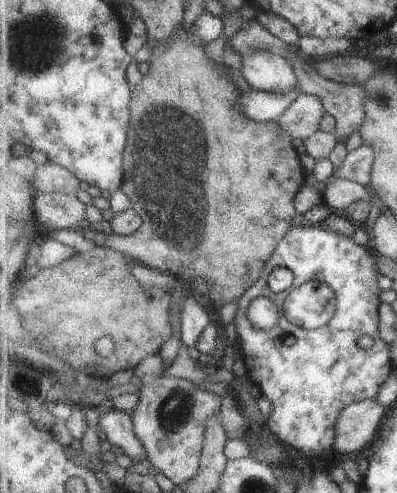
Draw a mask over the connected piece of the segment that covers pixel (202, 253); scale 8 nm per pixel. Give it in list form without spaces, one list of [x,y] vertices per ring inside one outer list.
[[[183,26],[176,32],[175,36],[164,43],[161,43],[155,50],[151,58],[150,72],[143,77],[141,84],[133,89],[133,128],[129,134],[129,143],[125,150],[125,179],[120,190],[124,191],[133,202],[133,208],[144,218],[143,227],[130,237],[113,237],[107,242],[107,246],[115,251],[123,252],[124,256],[130,256],[144,266],[159,268],[161,271],[171,274],[174,277],[180,276],[182,270],[190,270],[193,276],[200,277],[213,287],[209,290],[209,297],[224,306],[234,300],[240,300],[246,295],[250,288],[254,287],[264,275],[266,264],[273,259],[274,254],[281,247],[290,230],[296,226],[301,218],[294,204],[298,194],[306,185],[307,174],[300,166],[300,153],[294,146],[294,138],[286,132],[280,130],[280,124],[274,121],[253,120],[240,112],[237,108],[239,98],[244,96],[244,92],[234,84],[234,80],[226,77],[226,65],[216,63],[208,58],[205,42],[197,38],[192,29],[190,33],[184,30]]]

